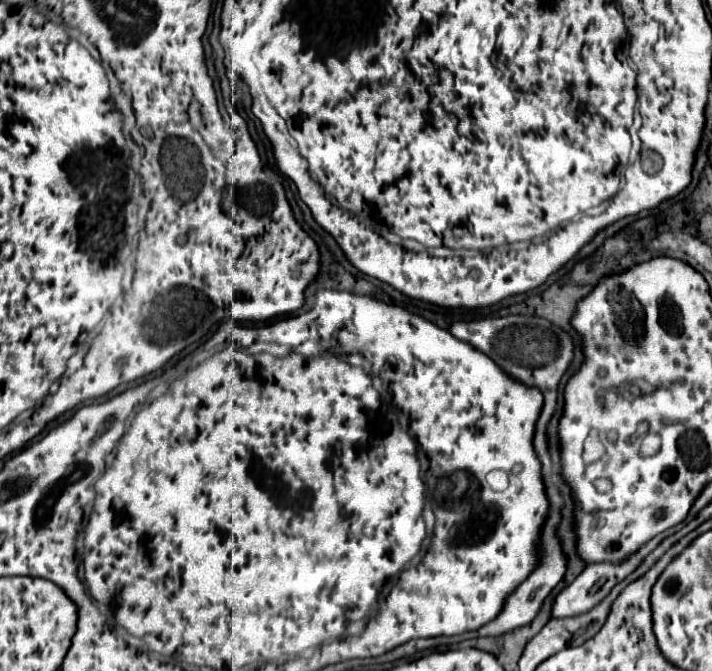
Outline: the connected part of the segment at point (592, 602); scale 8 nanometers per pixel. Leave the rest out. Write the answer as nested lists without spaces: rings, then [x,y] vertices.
[[[668,529],[668,533],[656,535],[652,541],[648,541],[648,545],[644,545],[644,549],[640,549],[640,553],[632,553],[632,557],[628,557],[628,561],[624,561],[624,565],[588,565],[570,585],[566,585],[566,587],[560,591],[560,595],[556,597],[554,607],[552,607],[552,617],[574,617],[574,615],[586,613],[586,611],[590,611],[592,607],[596,607],[596,605],[610,593],[610,589],[612,589],[616,583],[620,583],[622,579],[626,579],[626,577],[642,563],[642,559],[644,559],[652,549],[656,549],[658,543],[660,543],[664,537],[672,535],[674,531],[676,531],[676,529]]]

